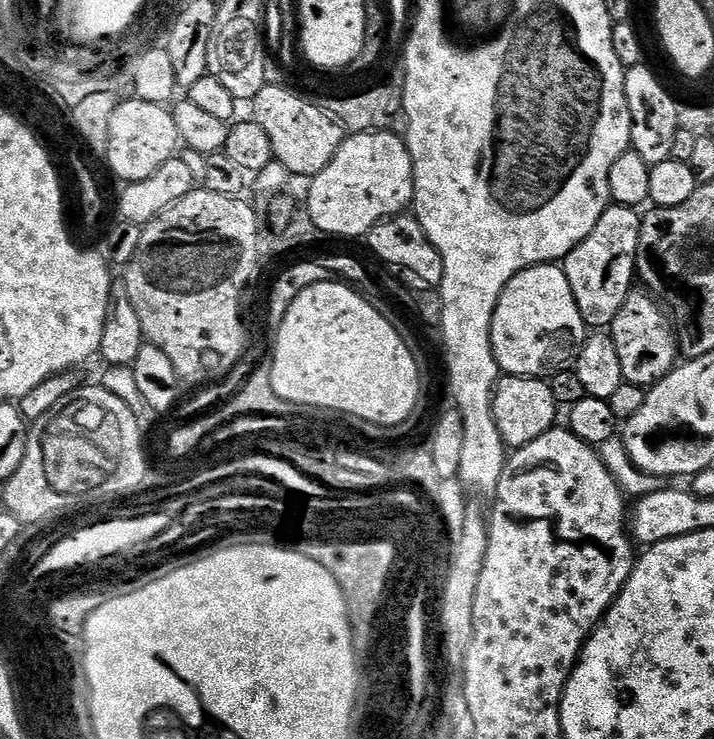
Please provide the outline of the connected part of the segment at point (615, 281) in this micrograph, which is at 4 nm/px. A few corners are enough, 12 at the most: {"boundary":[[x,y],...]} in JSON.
{"boundary":[[612,204],[562,261],[589,329],[634,290],[641,213]]}

